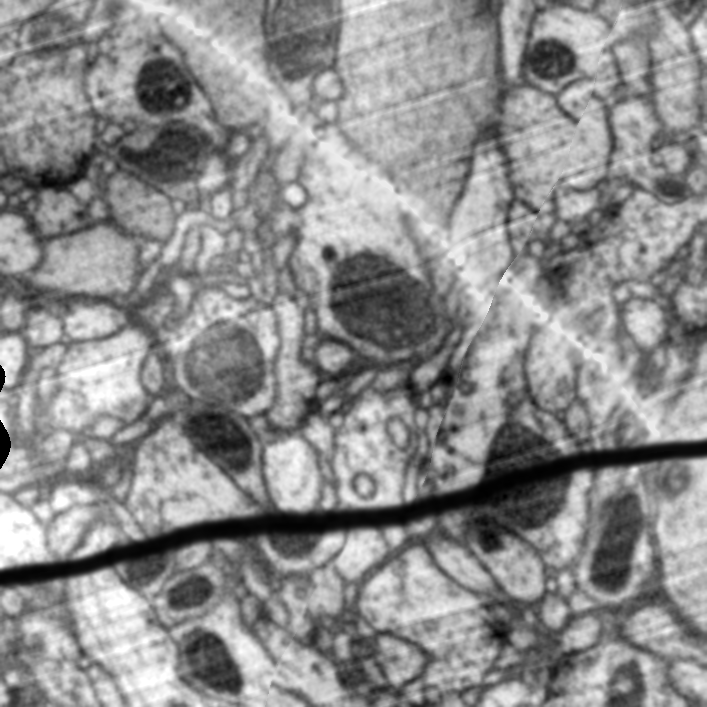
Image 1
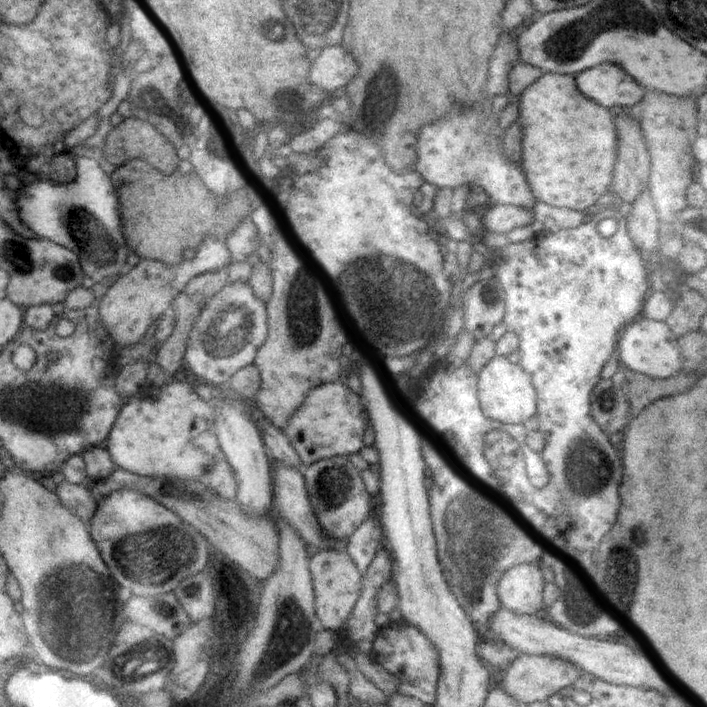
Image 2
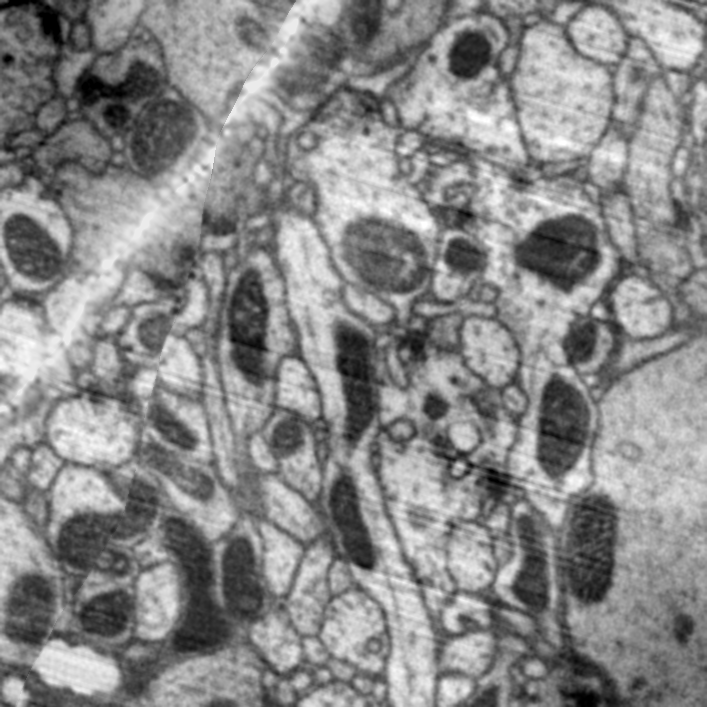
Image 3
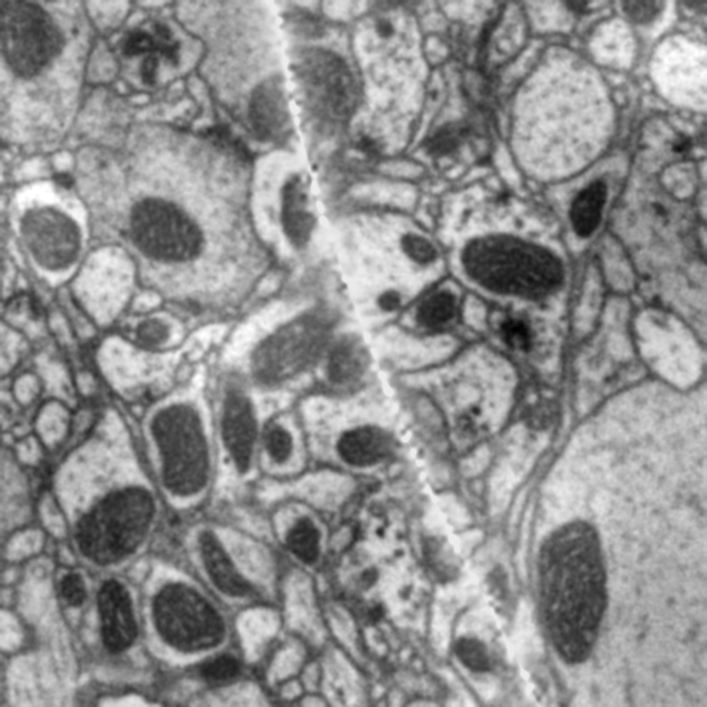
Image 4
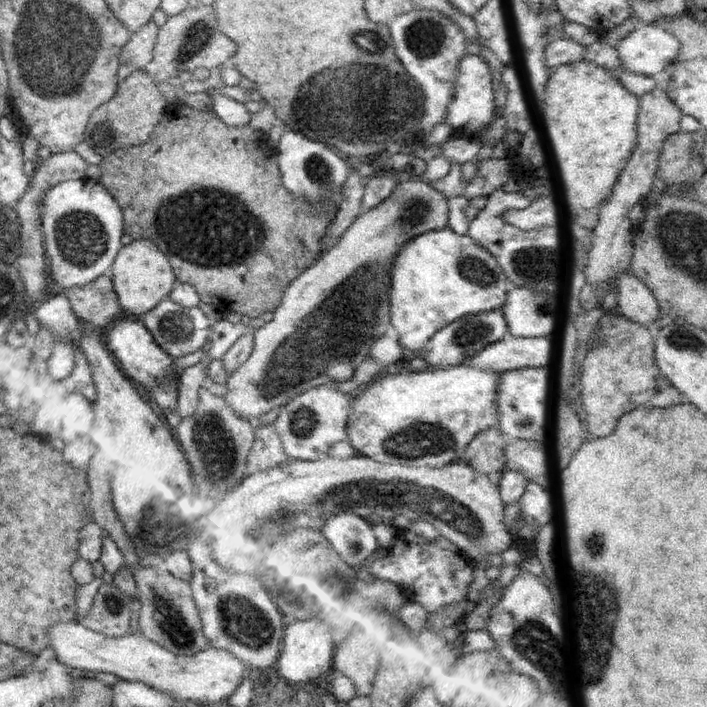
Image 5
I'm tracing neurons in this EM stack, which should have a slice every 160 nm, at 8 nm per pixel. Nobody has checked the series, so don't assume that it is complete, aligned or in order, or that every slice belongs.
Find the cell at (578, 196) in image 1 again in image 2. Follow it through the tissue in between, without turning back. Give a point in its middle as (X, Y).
(503, 219)

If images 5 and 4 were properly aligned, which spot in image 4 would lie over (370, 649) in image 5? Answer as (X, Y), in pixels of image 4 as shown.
(309, 649)

